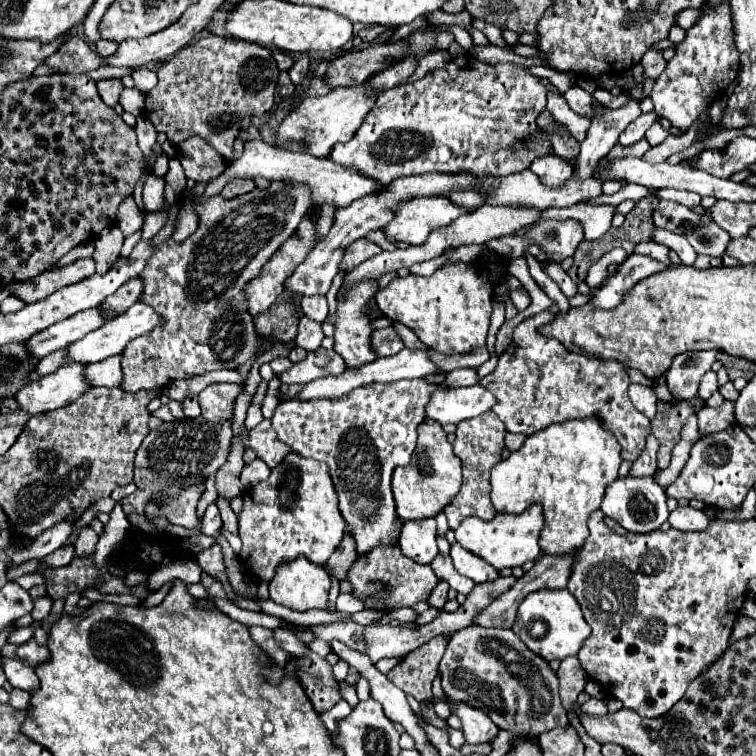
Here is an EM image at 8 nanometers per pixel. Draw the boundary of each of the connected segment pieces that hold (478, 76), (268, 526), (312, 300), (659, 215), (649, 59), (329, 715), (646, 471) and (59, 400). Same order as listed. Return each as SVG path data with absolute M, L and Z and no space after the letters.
M472 55L454 57L442 69L428 71L426 77L412 85L398 85L378 95L364 123L348 143L338 143L330 159L344 167L356 167L364 175L372 175L382 185L404 175L436 173L468 173L474 177L504 177L524 171L534 159L552 153L552 143L538 131L536 119L546 109L546 87L526 67L512 63L488 65Z
M292 451L270 471L266 481L250 491L250 499L244 495L244 505L238 515L238 535L242 539L238 559L260 581L270 583L276 567L298 555L314 565L324 565L344 537L344 519L338 511L332 479L328 479L328 467Z
M312 295L312 297L304 297L300 301L300 311L304 315L308 315L310 319L314 321L326 321L328 317L328 303L326 303L326 297L324 295Z
M660 201L652 209L652 221L656 227L686 237L698 255L720 257L726 253L726 245L730 241L726 231L716 227L716 223L706 215L694 213L680 203Z
M650 49L650 51L646 51L646 55L644 55L644 59L642 59L642 67L644 67L644 71L646 71L646 77L656 77L654 75L654 67L656 67L656 73L660 75L664 69L666 69L666 61L664 61L664 57L662 57L662 51L654 51L654 49Z
M342 699L338 705L334 705L330 711L326 711L324 715L320 715L322 717L322 723L326 725L326 729L328 729L328 733L332 735L332 737L336 737L338 735L338 723L342 721L342 719L346 719L348 715L350 715L350 705Z
M644 451L644 455L640 455L640 459L636 459L630 467L630 475L632 477L652 477L656 473L656 455L650 455L648 451Z
M60 367L56 373L42 377L40 381L28 383L22 387L14 399L18 409L28 415L48 413L60 407L66 407L74 399L78 399L84 391L88 391L88 383L84 383L84 367Z

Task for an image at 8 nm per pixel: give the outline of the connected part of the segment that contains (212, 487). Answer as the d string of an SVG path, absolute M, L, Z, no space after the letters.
M212 473L212 475L206 477L206 491L204 491L204 495L202 495L200 503L198 503L198 519L202 519L202 513L206 511L206 507L210 503L216 501L216 497L218 497L218 491L216 491L216 473Z

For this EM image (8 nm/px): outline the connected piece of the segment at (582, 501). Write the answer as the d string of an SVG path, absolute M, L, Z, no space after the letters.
M574 419L574 421L568 421L568 423L552 425L552 427L546 427L546 431L540 431L540 435L530 435L516 453L510 453L508 459L500 461L500 463L492 469L492 479L490 479L492 493L490 493L490 499L492 499L492 505L496 507L496 513L512 513L512 515L520 515L520 513L526 511L530 505L540 503L542 509L544 509L544 531L542 531L542 535L540 535L540 549L542 549L542 553L544 553L544 555L570 555L570 553L578 551L578 549L584 545L584 541L586 541L586 537L588 537L586 521L588 521L590 513L600 507L606 487L618 477L618 467L620 467L620 463L622 463L622 457L620 457L620 445L616 443L616 437L614 437L610 431L604 431L604 429L600 427L600 423L596 423L596 419Z

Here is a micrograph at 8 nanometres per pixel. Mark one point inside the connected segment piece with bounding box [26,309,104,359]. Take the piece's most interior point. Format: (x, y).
(58, 336)

